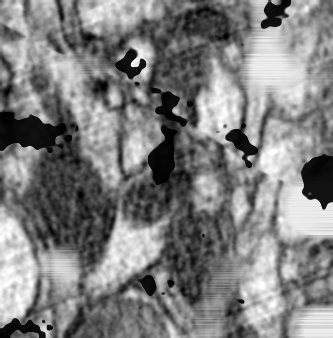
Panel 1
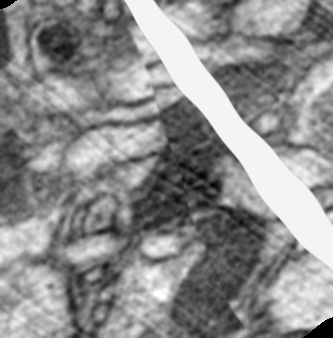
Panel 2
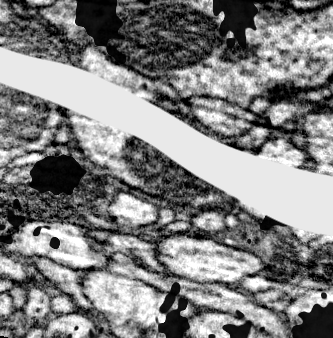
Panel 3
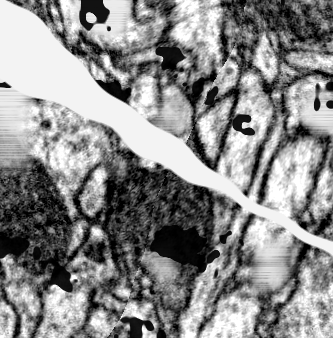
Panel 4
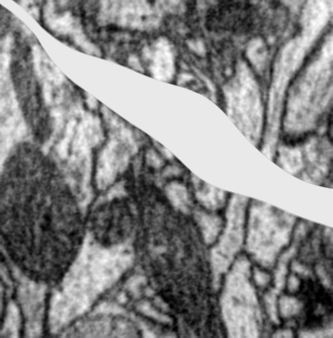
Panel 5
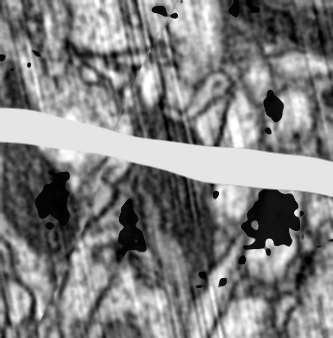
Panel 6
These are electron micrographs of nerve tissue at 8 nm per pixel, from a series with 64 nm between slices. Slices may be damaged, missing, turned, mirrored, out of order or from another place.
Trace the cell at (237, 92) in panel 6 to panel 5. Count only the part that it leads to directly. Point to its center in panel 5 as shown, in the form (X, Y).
(244, 104)

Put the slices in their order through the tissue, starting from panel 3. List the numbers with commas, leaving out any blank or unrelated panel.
3, 1, 5, 2, 4, 6

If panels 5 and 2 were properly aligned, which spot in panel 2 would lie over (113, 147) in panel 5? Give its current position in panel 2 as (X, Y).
(139, 250)

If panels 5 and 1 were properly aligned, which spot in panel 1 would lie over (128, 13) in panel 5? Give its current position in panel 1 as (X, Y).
(102, 22)

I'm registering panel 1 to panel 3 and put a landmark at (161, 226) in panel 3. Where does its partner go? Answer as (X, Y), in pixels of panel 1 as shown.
(217, 169)

